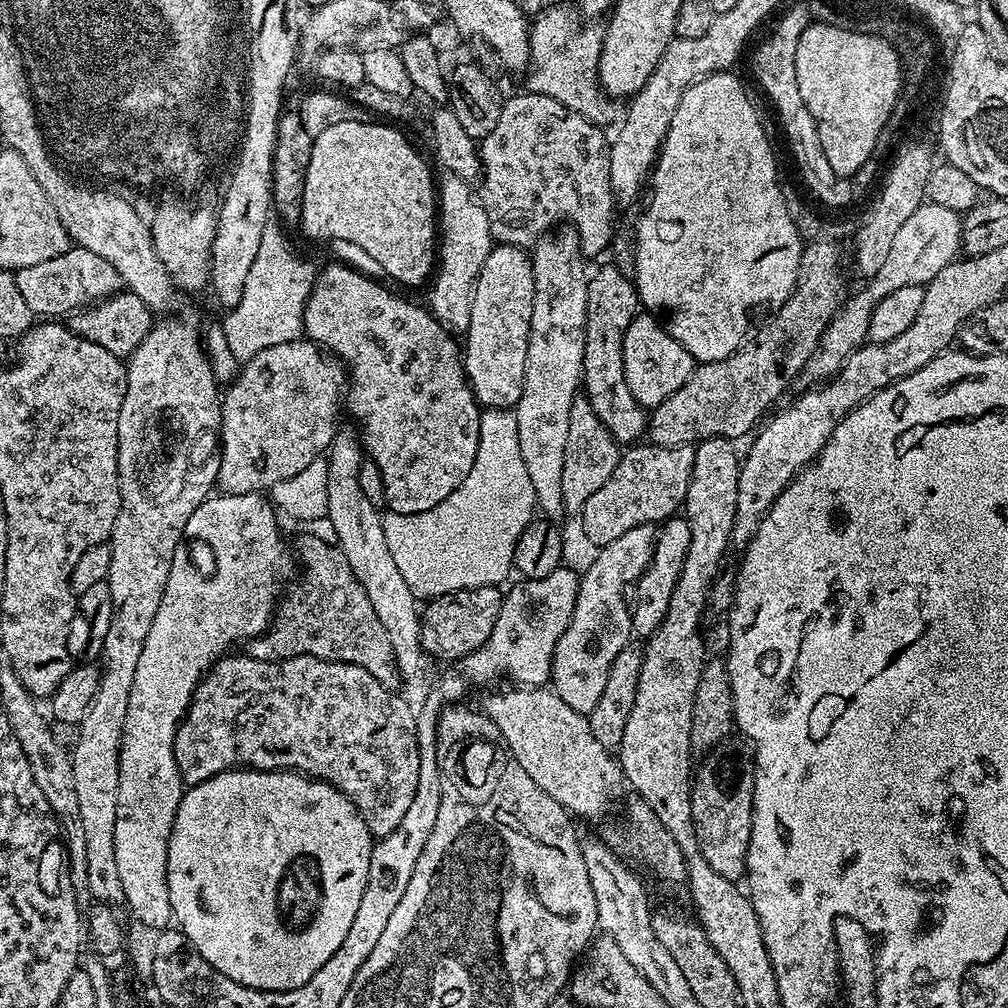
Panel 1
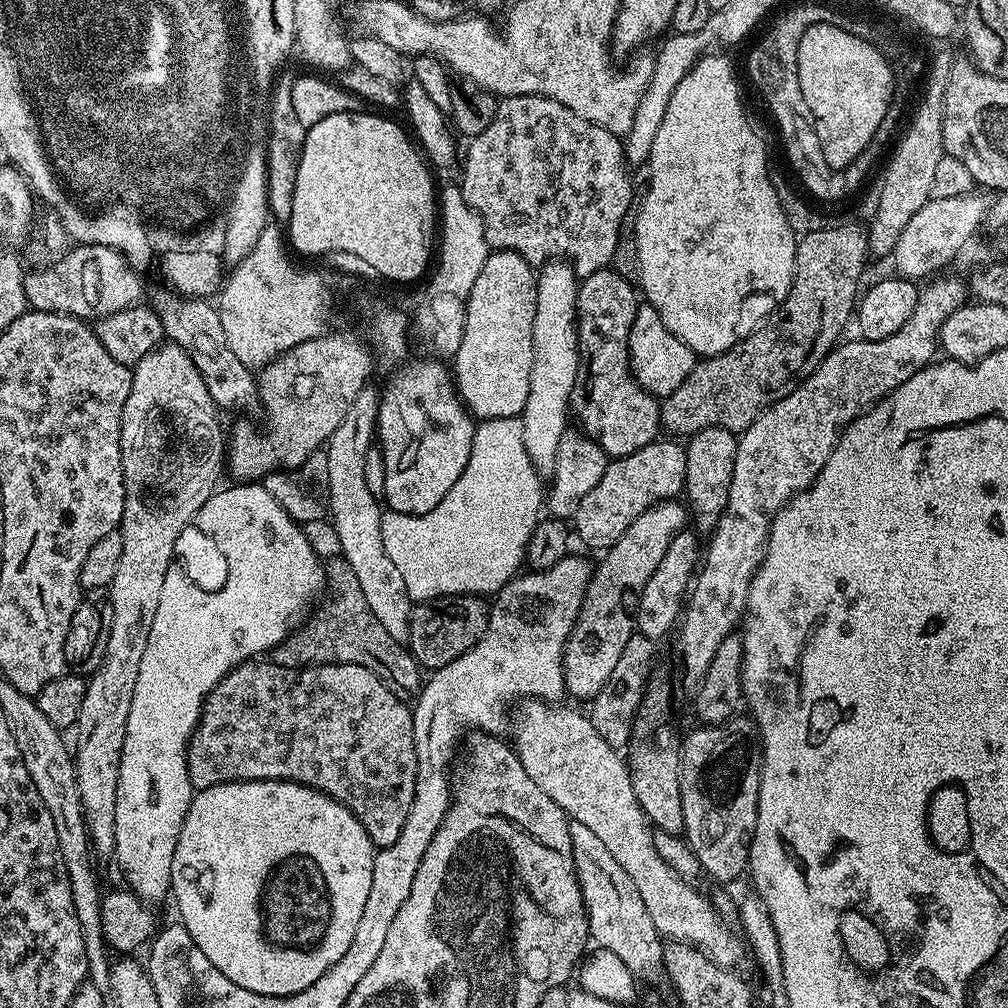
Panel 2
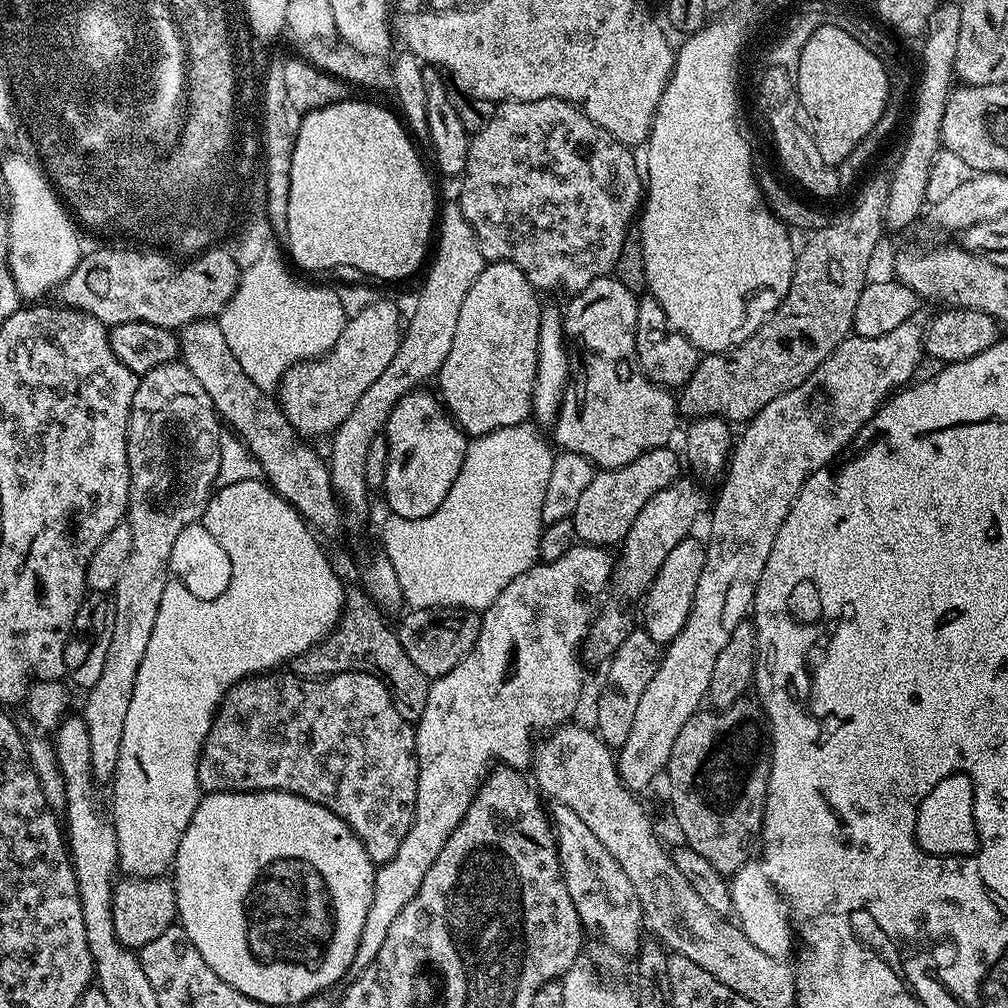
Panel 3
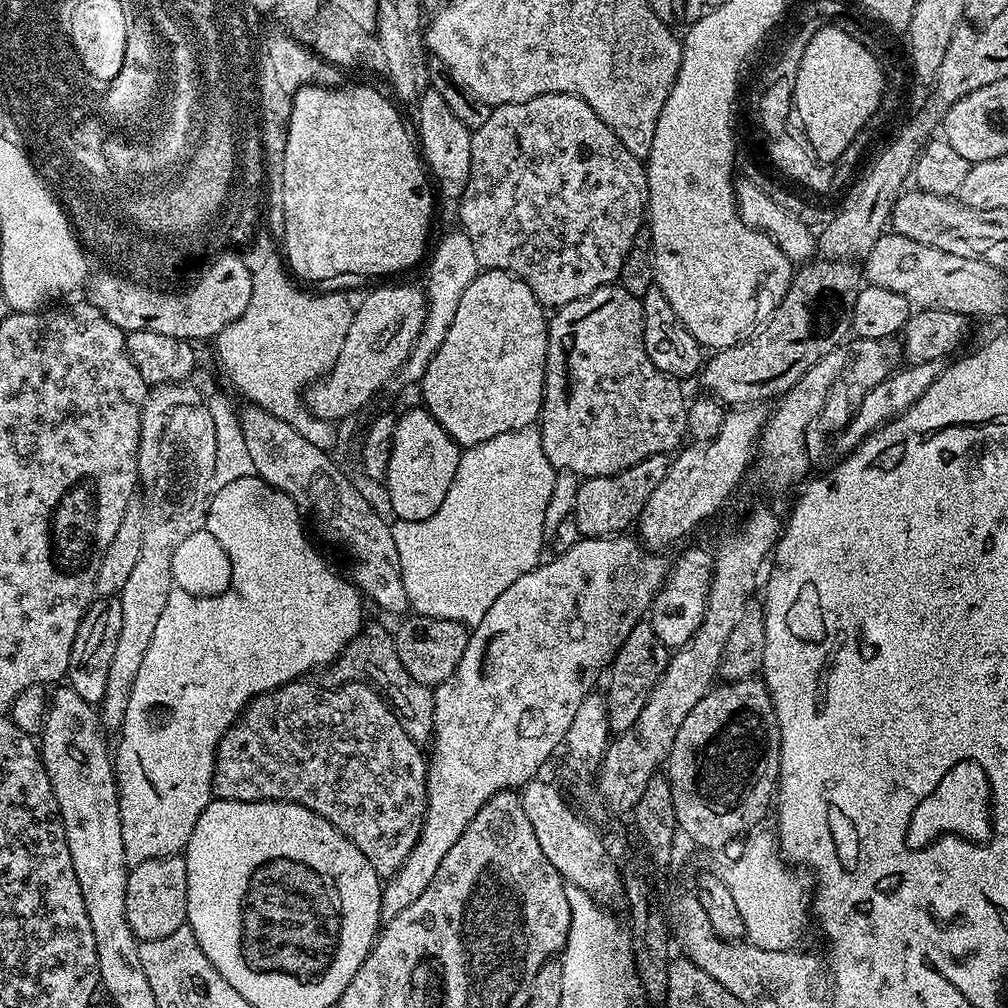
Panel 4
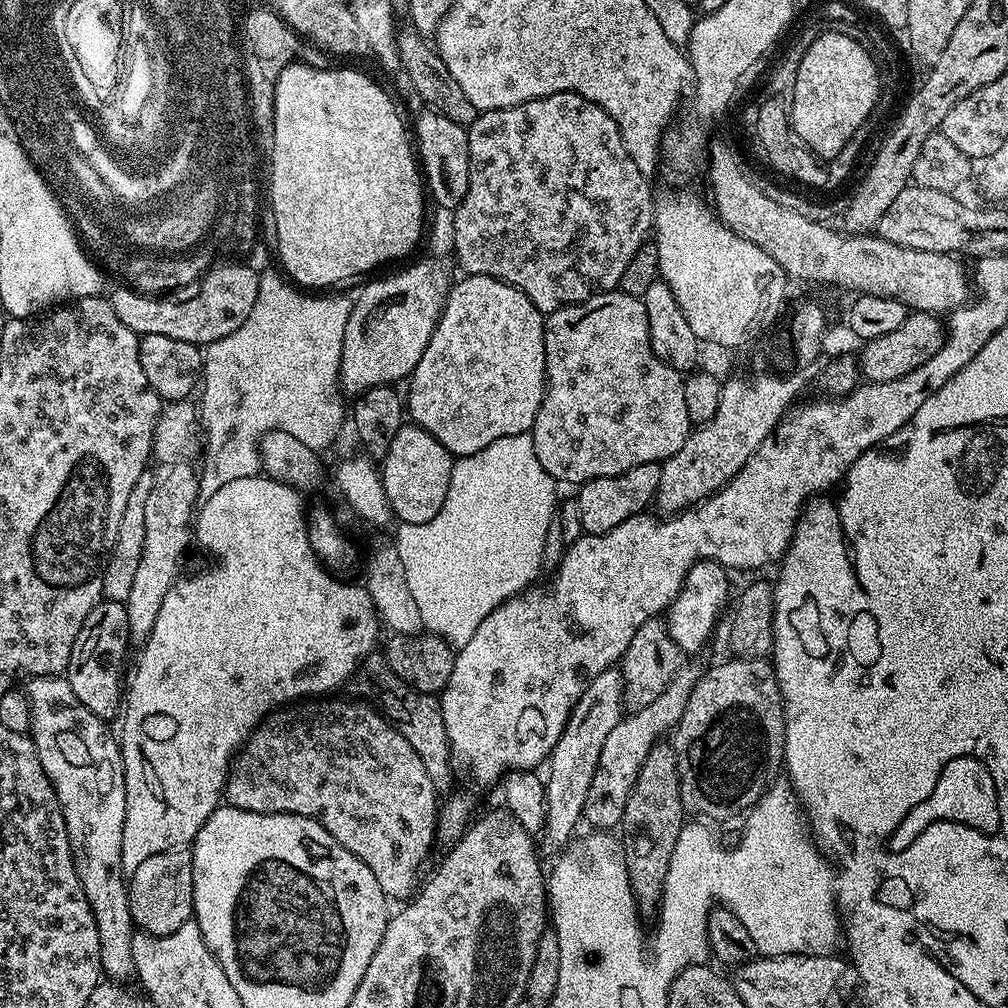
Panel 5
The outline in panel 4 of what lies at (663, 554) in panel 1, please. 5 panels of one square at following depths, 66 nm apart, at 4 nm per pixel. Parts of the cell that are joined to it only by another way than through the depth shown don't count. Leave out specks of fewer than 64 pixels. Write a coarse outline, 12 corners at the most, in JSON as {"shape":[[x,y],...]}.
{"shape":[[688,548],[667,569],[650,623],[675,650],[704,621],[713,553]]}

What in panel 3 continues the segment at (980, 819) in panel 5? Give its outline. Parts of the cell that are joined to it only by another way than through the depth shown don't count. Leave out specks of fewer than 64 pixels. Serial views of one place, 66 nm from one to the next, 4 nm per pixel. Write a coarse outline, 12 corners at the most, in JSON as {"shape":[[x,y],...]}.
{"shape":[[973,777],[942,778],[916,809],[916,844],[971,856],[982,843]]}

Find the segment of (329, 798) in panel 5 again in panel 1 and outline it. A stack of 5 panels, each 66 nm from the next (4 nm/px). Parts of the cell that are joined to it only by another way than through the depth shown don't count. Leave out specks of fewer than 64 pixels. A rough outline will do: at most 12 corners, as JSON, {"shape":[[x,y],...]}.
{"shape":[[225,654],[174,734],[185,785],[333,784],[379,838],[416,712],[370,670]]}

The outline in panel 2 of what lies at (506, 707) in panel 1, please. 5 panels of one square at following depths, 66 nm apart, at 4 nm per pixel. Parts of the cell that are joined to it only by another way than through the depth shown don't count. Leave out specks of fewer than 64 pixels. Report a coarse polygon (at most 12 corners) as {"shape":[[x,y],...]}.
{"shape":[[515,709],[526,774],[630,874],[661,937],[729,970],[744,946],[656,848],[591,719]]}

